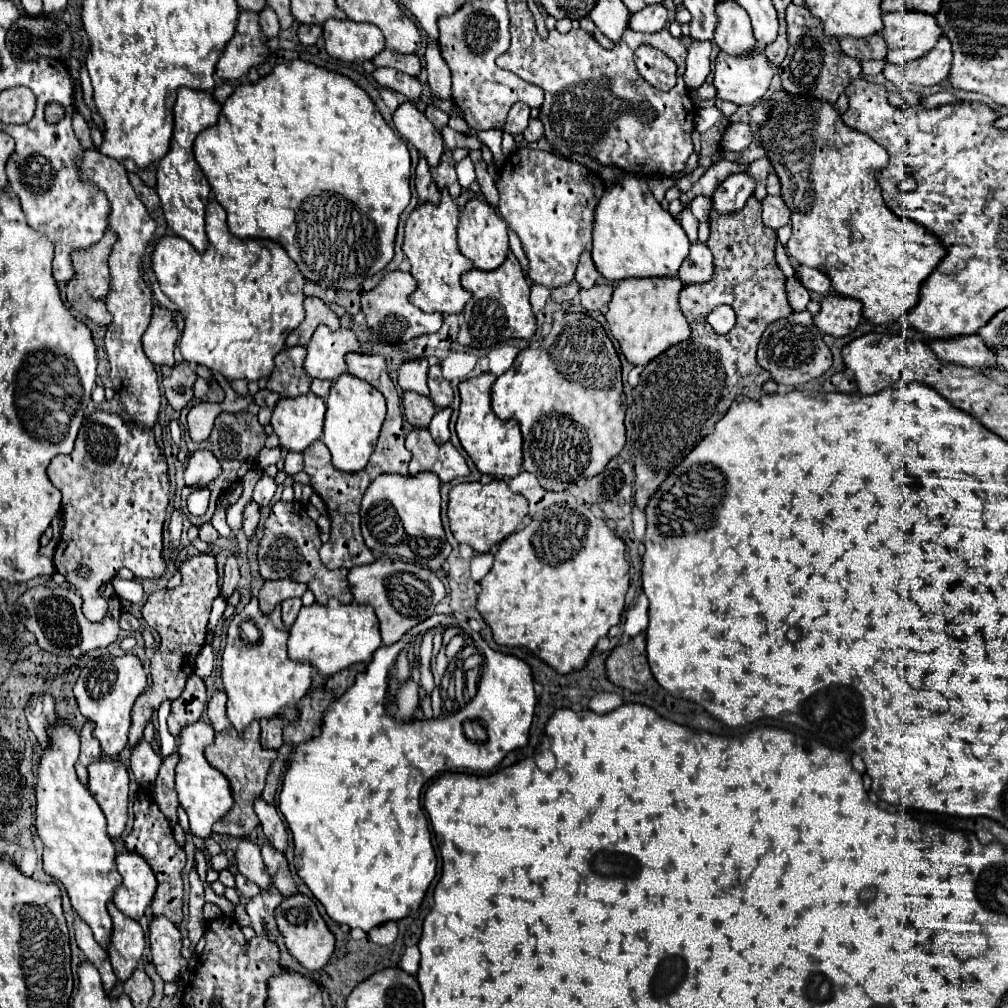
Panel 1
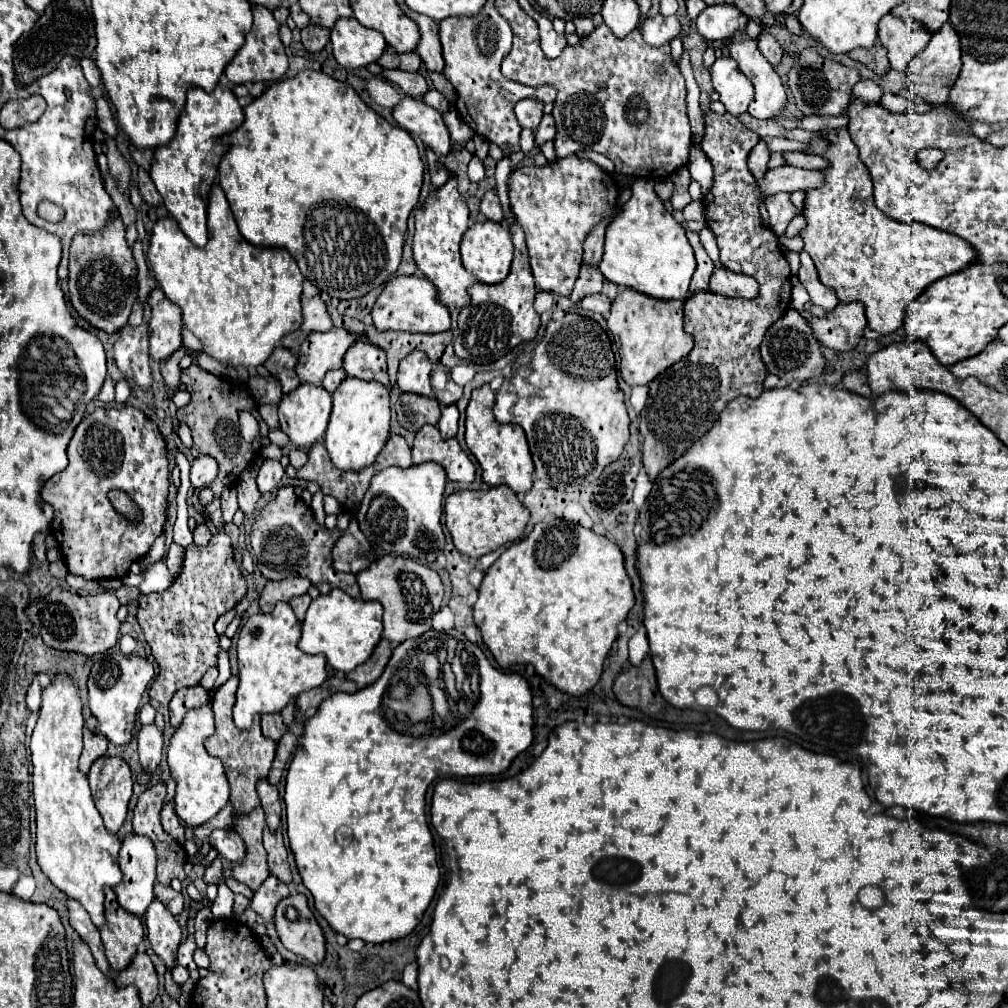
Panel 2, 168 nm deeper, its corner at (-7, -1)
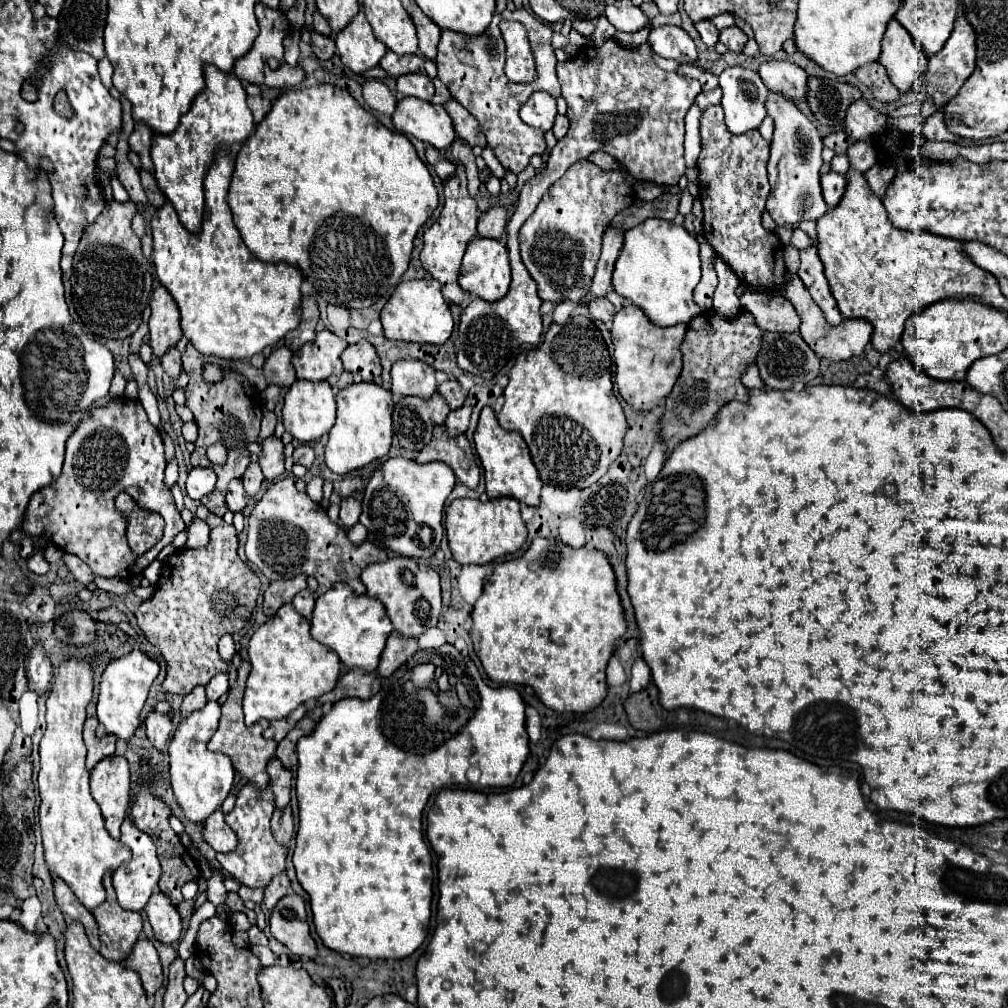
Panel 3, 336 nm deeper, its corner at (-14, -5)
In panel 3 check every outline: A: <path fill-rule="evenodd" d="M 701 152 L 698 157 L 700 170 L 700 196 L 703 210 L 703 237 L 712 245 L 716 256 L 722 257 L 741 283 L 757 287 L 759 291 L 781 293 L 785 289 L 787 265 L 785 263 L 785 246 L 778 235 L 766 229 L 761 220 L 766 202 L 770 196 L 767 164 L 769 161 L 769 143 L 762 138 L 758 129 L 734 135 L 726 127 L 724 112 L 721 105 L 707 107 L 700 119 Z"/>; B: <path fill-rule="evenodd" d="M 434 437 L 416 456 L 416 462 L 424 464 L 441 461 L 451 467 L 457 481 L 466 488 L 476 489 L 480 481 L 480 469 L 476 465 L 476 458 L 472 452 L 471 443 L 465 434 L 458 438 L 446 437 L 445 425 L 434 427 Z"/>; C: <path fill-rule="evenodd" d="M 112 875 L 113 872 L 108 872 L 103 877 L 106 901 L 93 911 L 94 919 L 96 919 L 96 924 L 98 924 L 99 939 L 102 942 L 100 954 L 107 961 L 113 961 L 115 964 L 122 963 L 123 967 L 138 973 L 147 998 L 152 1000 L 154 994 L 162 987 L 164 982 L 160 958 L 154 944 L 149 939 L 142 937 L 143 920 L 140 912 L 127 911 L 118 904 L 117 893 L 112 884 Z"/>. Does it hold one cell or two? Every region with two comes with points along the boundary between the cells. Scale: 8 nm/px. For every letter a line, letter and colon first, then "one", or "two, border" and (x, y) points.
A: one
B: one
C: two, border (141, 936), (136, 941), (132, 951), (122, 962)

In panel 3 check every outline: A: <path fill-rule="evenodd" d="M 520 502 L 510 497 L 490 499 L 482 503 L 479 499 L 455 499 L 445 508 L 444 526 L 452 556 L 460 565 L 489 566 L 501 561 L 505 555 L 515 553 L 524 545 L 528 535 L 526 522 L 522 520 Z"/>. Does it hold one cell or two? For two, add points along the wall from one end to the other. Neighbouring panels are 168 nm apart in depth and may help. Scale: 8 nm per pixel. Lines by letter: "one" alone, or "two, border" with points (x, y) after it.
A: one

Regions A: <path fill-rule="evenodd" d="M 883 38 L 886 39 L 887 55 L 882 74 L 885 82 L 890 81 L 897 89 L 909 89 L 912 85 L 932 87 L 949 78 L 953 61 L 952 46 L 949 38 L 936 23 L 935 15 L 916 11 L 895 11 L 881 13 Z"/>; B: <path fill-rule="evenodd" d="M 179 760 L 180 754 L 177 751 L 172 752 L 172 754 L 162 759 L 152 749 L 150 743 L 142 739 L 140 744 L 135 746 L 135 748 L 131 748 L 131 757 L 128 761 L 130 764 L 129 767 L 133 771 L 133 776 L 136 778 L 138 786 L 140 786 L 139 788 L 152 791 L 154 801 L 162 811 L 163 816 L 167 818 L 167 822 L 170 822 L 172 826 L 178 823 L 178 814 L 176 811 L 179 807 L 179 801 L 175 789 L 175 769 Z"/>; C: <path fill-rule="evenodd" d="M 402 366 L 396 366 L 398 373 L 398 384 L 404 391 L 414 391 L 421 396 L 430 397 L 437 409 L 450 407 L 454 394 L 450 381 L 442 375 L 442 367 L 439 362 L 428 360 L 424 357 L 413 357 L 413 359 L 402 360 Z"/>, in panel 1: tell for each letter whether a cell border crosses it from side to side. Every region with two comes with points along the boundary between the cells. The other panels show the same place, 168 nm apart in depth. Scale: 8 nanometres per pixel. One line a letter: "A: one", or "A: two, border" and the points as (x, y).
A: two, border (943, 35), (920, 57), (906, 63), (887, 63)
B: two, border (163, 759), (159, 765), (152, 790)
C: two, border (430, 362), (426, 374), (429, 396)

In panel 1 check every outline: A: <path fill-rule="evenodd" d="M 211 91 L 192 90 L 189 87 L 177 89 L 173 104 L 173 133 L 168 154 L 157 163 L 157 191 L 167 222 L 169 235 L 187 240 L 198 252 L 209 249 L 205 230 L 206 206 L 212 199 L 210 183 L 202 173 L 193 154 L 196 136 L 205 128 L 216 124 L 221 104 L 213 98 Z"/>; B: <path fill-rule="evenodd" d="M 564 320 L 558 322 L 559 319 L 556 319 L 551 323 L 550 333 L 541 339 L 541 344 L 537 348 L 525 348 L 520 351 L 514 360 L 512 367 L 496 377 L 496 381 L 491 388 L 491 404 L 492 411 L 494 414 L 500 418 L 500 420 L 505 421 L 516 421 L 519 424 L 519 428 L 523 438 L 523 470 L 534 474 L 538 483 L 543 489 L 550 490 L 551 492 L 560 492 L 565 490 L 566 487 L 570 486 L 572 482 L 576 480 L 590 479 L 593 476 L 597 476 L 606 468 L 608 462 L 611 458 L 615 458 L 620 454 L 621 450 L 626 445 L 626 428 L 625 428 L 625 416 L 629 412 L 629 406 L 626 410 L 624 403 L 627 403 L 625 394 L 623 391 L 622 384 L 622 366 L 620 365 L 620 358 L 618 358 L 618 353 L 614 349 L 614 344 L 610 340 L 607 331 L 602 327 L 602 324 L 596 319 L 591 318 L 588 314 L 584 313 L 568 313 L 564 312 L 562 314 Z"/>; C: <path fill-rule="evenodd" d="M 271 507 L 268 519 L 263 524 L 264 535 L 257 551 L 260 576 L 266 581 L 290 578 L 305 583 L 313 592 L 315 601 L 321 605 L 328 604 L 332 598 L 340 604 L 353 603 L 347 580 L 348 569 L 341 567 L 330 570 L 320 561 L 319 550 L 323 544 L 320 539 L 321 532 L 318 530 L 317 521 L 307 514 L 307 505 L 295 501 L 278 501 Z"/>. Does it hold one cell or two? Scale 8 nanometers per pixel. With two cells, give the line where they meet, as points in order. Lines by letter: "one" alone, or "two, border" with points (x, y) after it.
A: one
B: one
C: one

